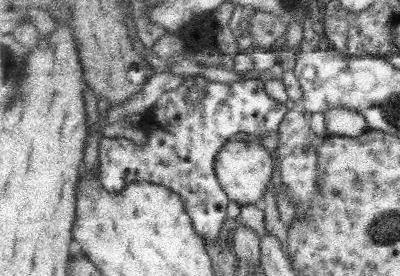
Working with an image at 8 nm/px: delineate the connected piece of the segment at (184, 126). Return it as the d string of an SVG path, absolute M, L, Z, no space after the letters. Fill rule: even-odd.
M203 75L188 76L179 87L165 93L155 107L143 114L140 126L144 130L146 142L138 145L126 138L113 140L103 136L100 139L100 179L111 193L122 192L122 189L132 181L150 181L175 190L182 196L197 233L204 239L219 241L219 236L222 235L221 227L227 217L230 197L219 183L216 173L218 153L237 133L257 135L262 142L262 137L267 133L278 131L288 111L285 104L279 103L267 93L264 81L241 81L234 78L208 81ZM200 82L204 83L203 87L206 89L204 103L193 106L188 101L188 91Z

